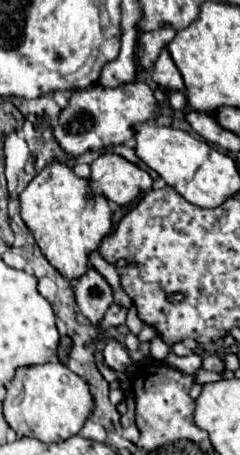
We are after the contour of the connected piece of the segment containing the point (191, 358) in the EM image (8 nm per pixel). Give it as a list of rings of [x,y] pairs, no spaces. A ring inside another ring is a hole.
[[[170,352],[165,360],[165,363],[172,368],[181,370],[186,374],[194,374],[202,363],[202,357],[193,353],[186,357],[179,357],[173,352]]]

